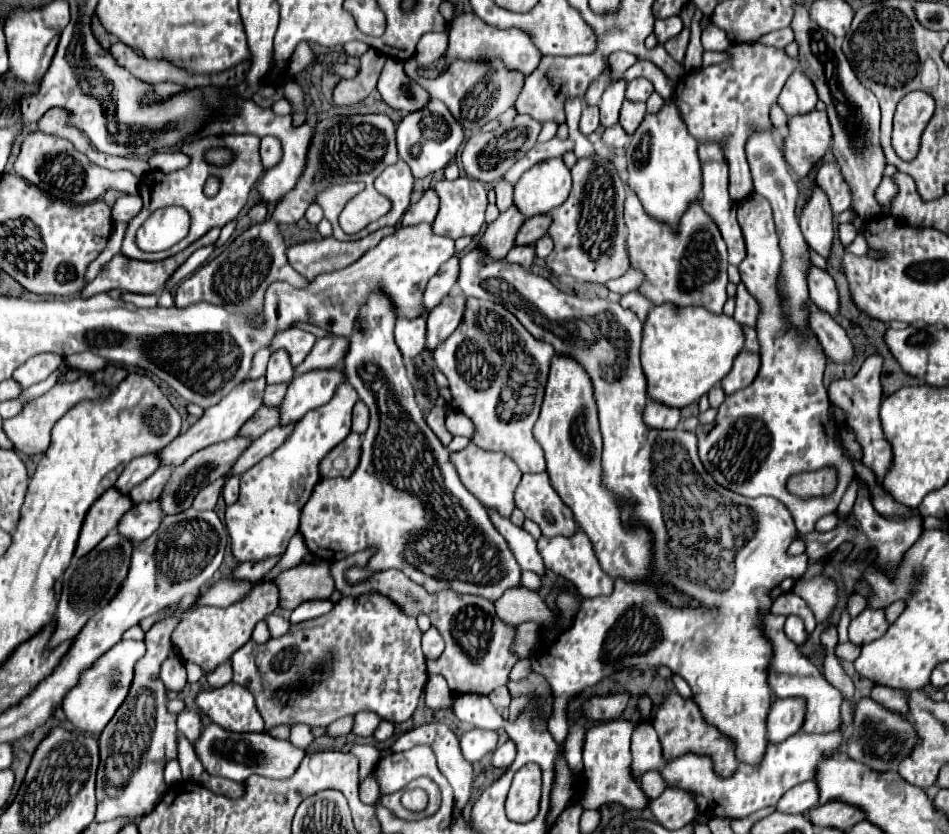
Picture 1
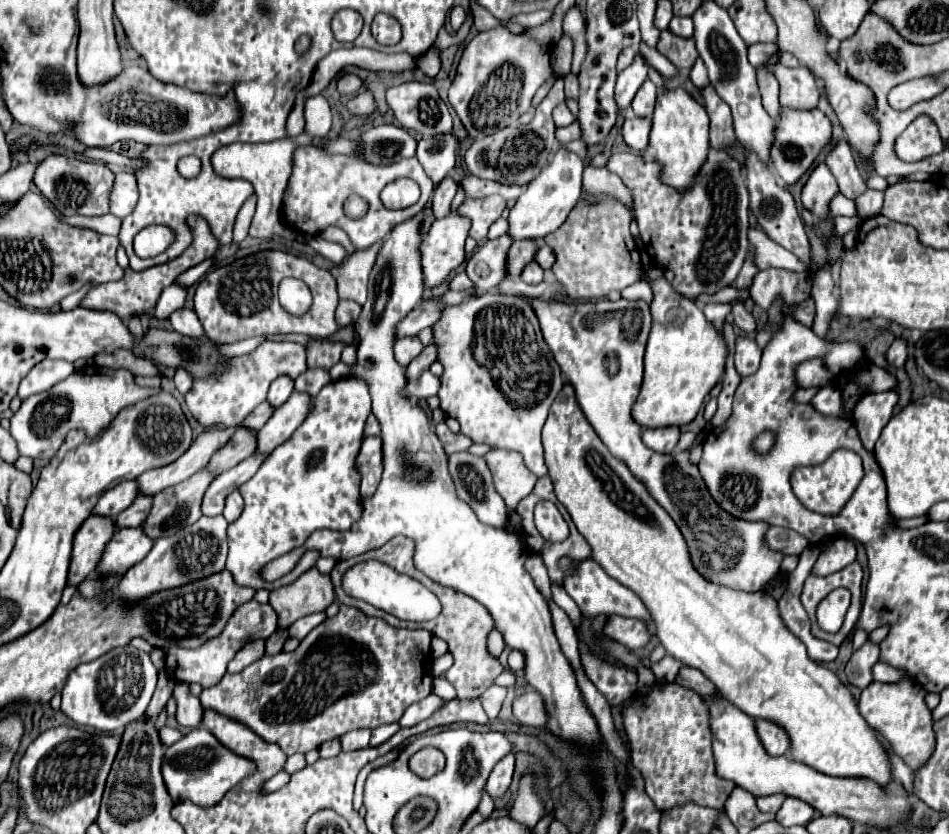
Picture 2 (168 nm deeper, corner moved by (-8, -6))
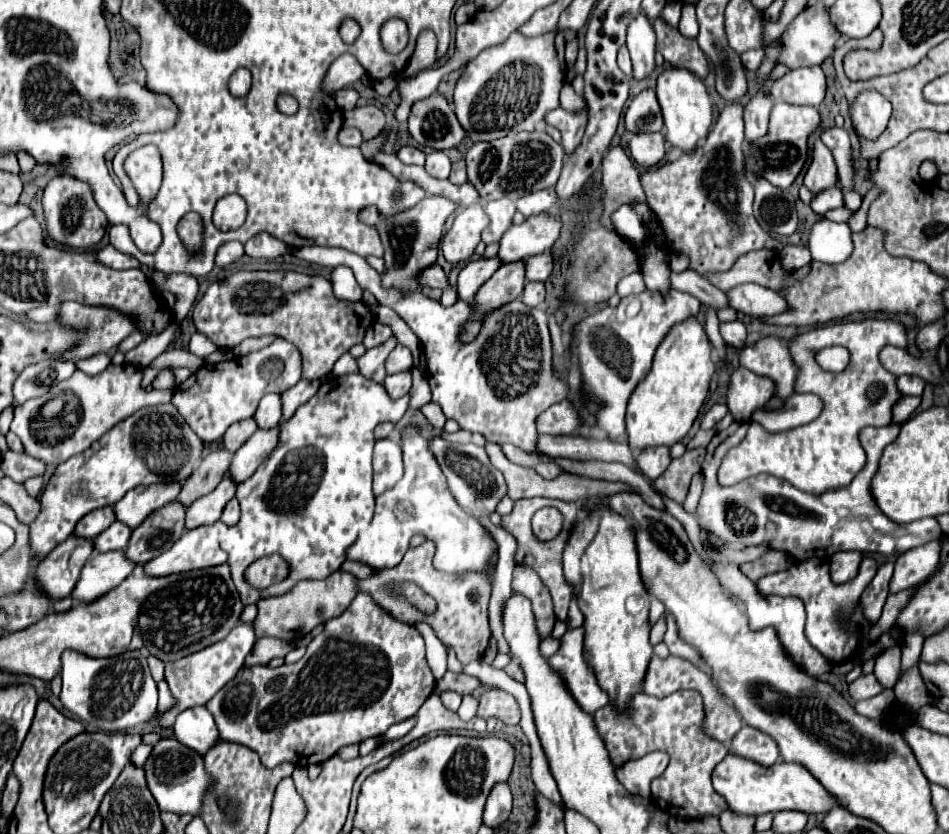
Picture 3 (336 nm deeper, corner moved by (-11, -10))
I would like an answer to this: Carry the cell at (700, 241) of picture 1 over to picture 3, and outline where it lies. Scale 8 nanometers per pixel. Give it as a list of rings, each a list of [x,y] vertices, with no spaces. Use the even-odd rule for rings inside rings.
[[[731,103],[727,105],[709,137],[703,141],[703,147],[695,151],[695,155],[681,155],[675,161],[667,161],[659,167],[639,169],[639,179],[643,191],[647,195],[647,207],[659,221],[659,227],[665,235],[665,245],[669,251],[677,251],[689,257],[689,269],[705,277],[707,273],[725,273],[729,271],[739,255],[745,255],[755,249],[775,249],[779,243],[771,239],[763,227],[755,221],[751,205],[753,205],[753,185],[749,181],[745,169],[743,155],[743,105]]]

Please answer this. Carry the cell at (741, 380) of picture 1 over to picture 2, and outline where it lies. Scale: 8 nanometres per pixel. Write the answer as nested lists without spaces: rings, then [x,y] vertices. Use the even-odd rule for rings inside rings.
[[[736,337],[734,361],[736,361],[736,369],[742,377],[752,375],[760,367],[760,357],[762,357],[762,351],[752,337]]]

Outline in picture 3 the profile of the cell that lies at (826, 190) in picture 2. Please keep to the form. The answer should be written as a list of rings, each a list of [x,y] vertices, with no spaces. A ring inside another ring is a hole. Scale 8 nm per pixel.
[[[817,139],[813,147],[813,161],[805,173],[805,187],[817,195],[837,185],[837,169],[831,151]]]

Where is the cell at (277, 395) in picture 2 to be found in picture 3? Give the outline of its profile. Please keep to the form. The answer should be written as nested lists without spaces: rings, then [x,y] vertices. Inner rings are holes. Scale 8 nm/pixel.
[[[269,393],[261,399],[255,421],[259,427],[275,427],[281,421],[281,395],[279,393]]]

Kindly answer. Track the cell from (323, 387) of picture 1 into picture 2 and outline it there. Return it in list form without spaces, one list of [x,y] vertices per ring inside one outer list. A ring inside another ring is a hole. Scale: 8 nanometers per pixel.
[[[294,391],[290,399],[282,407],[278,407],[268,419],[268,423],[256,433],[256,443],[258,443],[256,453],[268,455],[274,451],[274,447],[288,441],[288,437],[296,431],[296,427],[308,415],[310,401],[312,401],[310,395]]]

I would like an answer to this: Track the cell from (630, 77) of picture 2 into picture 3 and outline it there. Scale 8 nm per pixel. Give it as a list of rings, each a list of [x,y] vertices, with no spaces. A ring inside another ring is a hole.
[[[643,13],[627,31],[627,49],[633,61],[633,79],[649,77],[655,69],[655,31]]]

